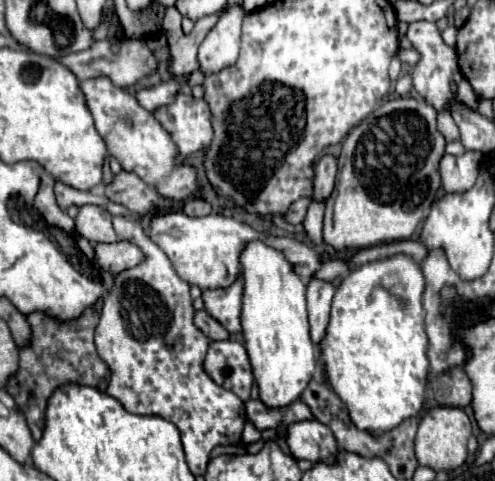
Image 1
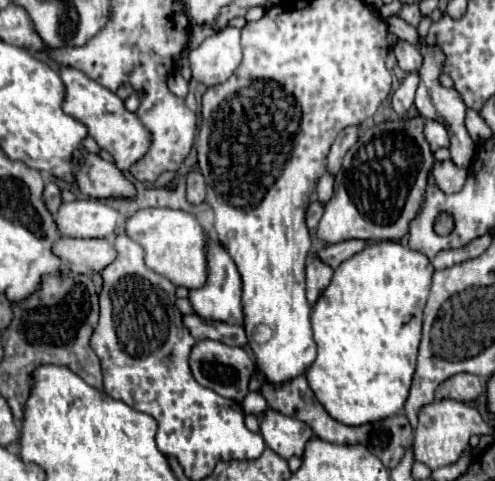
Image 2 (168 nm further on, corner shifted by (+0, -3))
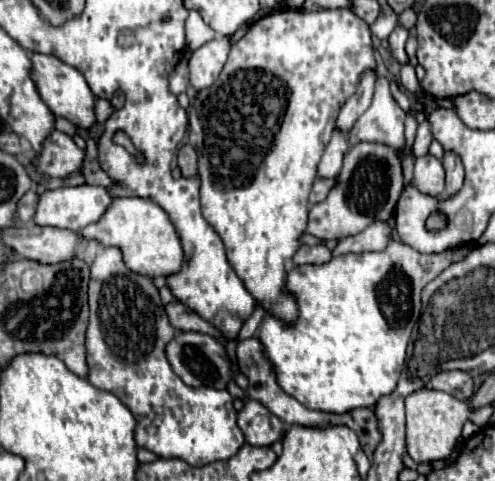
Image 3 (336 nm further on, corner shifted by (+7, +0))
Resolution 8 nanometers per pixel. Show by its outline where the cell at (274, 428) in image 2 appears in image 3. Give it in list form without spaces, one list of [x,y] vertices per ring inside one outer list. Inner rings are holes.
[[[245,400],[243,410],[237,412],[237,426],[253,446],[271,446],[275,440],[281,440],[285,432],[285,424],[263,404],[257,404],[257,400]]]

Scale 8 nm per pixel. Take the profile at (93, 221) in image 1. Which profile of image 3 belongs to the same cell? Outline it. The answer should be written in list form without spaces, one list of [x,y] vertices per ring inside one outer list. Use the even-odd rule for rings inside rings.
[[[79,184],[79,186],[63,186],[63,188],[57,188],[57,190],[45,190],[37,198],[33,220],[39,226],[81,230],[87,224],[97,222],[105,214],[105,208],[111,204],[111,200],[113,200],[113,196],[109,196],[107,188],[103,188],[103,186]]]

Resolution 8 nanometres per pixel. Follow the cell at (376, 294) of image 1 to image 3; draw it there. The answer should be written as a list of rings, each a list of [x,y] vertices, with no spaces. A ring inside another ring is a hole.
[[[391,240],[389,246],[383,252],[365,252],[365,254],[343,254],[343,256],[333,256],[329,262],[325,264],[303,264],[303,266],[295,266],[291,272],[287,272],[287,280],[285,280],[285,290],[289,294],[295,296],[297,300],[297,310],[299,316],[295,318],[295,322],[283,322],[277,316],[265,316],[263,322],[259,324],[259,340],[263,344],[263,354],[265,358],[271,362],[273,372],[277,376],[279,386],[291,394],[293,398],[297,398],[301,404],[309,406],[309,408],[317,408],[323,412],[349,412],[351,408],[369,408],[375,406],[377,400],[381,396],[387,396],[389,392],[393,392],[393,388],[397,386],[403,362],[405,362],[405,350],[407,350],[407,342],[411,338],[411,330],[415,326],[415,322],[419,320],[419,310],[421,310],[421,290],[433,280],[437,278],[449,264],[463,260],[467,254],[471,252],[471,246],[463,246],[463,248],[455,248],[455,250],[447,250],[441,254],[421,254],[417,250],[413,250],[411,246],[403,244],[403,242],[395,242]]]

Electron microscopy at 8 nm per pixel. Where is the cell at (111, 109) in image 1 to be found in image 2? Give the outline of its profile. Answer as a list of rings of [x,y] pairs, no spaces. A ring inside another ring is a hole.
[[[62,67],[60,77],[66,85],[66,99],[62,109],[88,127],[90,137],[94,137],[100,149],[108,151],[114,157],[116,167],[128,171],[134,163],[138,163],[148,153],[152,145],[150,131],[142,125],[136,113],[124,107],[124,101],[114,91],[102,87],[100,83],[96,83],[94,79],[86,77],[82,71],[76,71],[72,67]]]

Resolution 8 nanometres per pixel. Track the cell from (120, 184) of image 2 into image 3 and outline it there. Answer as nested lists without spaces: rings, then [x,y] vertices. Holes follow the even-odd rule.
[[[53,130],[45,138],[43,148],[35,158],[35,168],[41,176],[47,174],[49,178],[63,178],[83,166],[83,156],[85,150],[77,148],[71,136]]]

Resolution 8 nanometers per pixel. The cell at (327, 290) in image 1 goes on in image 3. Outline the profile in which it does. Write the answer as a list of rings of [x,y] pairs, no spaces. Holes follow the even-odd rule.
[[[325,244],[301,246],[293,256],[293,262],[297,266],[299,264],[323,264],[323,262],[329,262],[329,260],[331,260],[331,250]]]

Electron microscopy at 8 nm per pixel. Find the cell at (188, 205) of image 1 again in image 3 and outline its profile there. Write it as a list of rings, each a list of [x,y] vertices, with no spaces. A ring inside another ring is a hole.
[[[183,144],[179,148],[177,160],[179,160],[179,168],[181,168],[185,178],[191,178],[197,174],[197,152],[193,150],[191,144]]]

